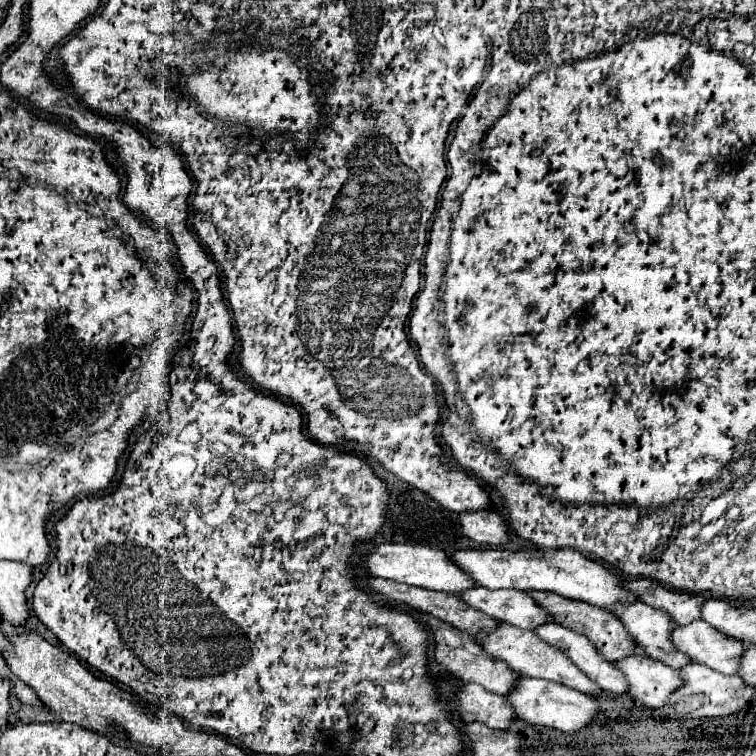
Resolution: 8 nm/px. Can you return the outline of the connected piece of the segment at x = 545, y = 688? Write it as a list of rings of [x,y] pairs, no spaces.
[[[518,677],[514,683],[514,689],[504,695],[506,701],[512,705],[512,711],[518,719],[534,725],[546,725],[554,727],[566,733],[574,733],[580,727],[588,725],[596,713],[598,713],[598,703],[590,699],[584,693],[578,693],[576,689],[570,689],[562,683],[552,683],[544,679],[532,679],[532,677]]]

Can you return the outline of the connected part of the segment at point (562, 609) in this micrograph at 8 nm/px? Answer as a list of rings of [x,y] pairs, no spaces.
[[[526,591],[526,593],[552,617],[552,621],[556,621],[562,627],[568,627],[572,631],[586,635],[590,639],[590,643],[596,647],[596,651],[606,661],[618,661],[618,659],[624,659],[624,657],[636,653],[634,639],[626,633],[624,625],[608,609],[586,605],[582,601],[574,601],[574,599],[568,599],[568,597],[562,597],[556,593],[546,593],[546,591]]]

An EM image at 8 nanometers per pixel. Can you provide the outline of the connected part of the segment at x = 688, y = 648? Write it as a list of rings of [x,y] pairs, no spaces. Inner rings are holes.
[[[692,621],[684,627],[676,627],[670,639],[672,645],[694,663],[708,665],[724,675],[736,673],[740,655],[746,649],[744,645],[738,645],[738,641],[730,641],[730,637],[722,637],[704,621]]]

